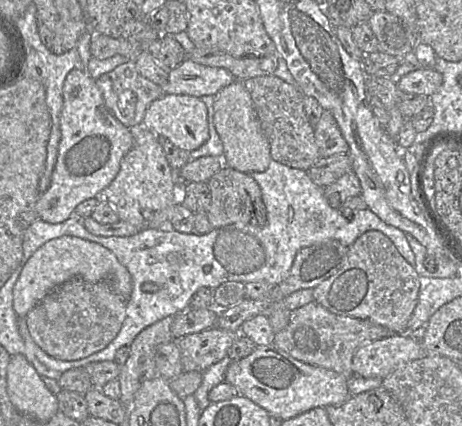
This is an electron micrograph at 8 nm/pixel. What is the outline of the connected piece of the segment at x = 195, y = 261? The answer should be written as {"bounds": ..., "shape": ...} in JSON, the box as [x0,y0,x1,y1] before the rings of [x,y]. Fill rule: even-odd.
{"bounds":[18,159,415,373],"shape":[[[272,159],[266,171],[248,174],[261,189],[267,211],[267,222],[263,227],[237,223],[214,228],[207,234],[195,234],[181,233],[168,225],[165,229],[140,230],[132,236],[102,237],[90,233],[82,219],[76,215],[57,224],[47,223],[38,217],[24,231],[20,265],[25,265],[31,255],[47,241],[62,236],[74,236],[98,243],[112,251],[130,273],[132,292],[126,302],[126,317],[121,329],[103,350],[76,361],[55,359],[35,343],[25,318],[18,317],[18,331],[26,348],[47,368],[60,373],[85,367],[90,363],[114,361],[117,350],[129,346],[144,329],[167,316],[174,316],[188,309],[188,303],[198,289],[207,287],[214,290],[225,282],[266,282],[278,285],[289,276],[296,254],[302,248],[328,239],[350,246],[358,237],[371,230],[386,235],[402,257],[415,268],[415,255],[406,233],[385,223],[369,209],[353,211],[354,216],[351,219],[345,218],[338,209],[330,206],[324,195],[324,187],[316,185],[306,171]],[[147,283],[155,285],[157,290],[143,290]]]}

